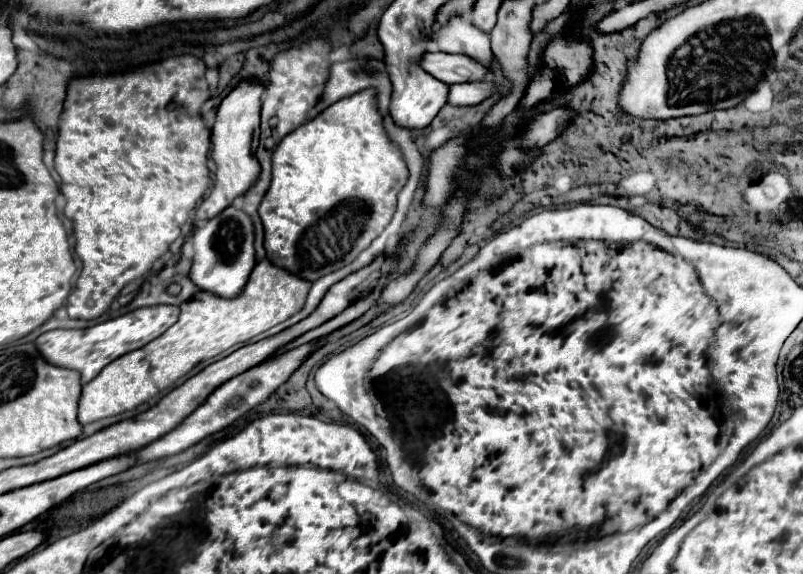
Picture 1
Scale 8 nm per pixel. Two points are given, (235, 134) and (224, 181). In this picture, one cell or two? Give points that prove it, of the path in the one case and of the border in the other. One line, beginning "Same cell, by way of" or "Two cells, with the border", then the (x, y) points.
Same cell, by way of (221, 176)

